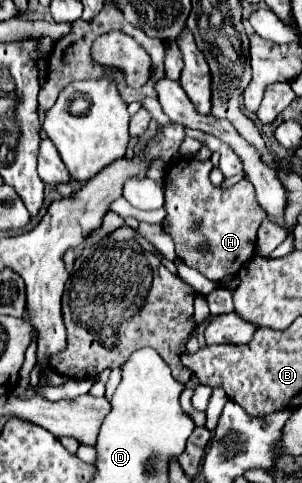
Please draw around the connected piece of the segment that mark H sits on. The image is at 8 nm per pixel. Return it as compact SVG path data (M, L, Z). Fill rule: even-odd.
M177 158L167 164L165 170L165 220L163 230L173 238L177 256L199 272L223 272L203 274L213 282L221 282L225 276L233 276L241 270L241 264L251 260L257 228L265 218L265 212L255 202L253 184L241 180L239 184L223 190L215 188L209 180L213 162Z

